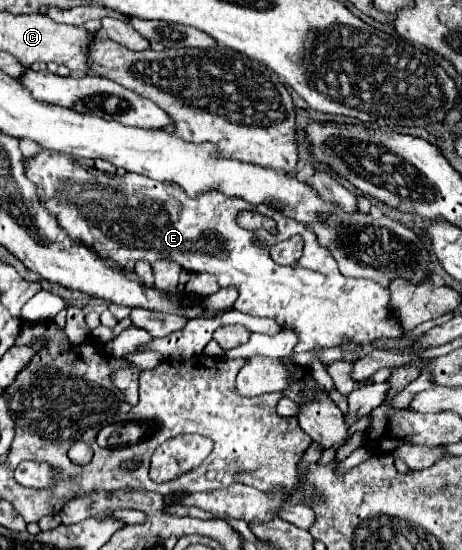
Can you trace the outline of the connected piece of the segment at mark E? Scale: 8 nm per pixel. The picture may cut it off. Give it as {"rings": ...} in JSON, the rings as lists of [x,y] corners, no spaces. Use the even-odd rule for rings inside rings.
{"rings":[[[53,151],[39,153],[37,157],[25,161],[25,173],[33,183],[37,185],[37,191],[41,195],[43,207],[49,209],[59,225],[69,233],[71,239],[83,241],[85,245],[93,247],[101,257],[113,259],[119,265],[127,265],[129,261],[145,259],[149,263],[157,259],[173,259],[181,267],[189,269],[191,273],[211,273],[219,279],[221,287],[237,285],[239,287],[239,299],[235,301],[235,309],[241,313],[249,313],[253,317],[269,317],[277,321],[283,329],[289,329],[297,333],[297,345],[295,353],[311,351],[313,347],[339,347],[343,343],[355,343],[355,345],[373,345],[379,339],[401,339],[405,335],[403,327],[399,327],[395,319],[395,311],[389,307],[389,289],[381,283],[367,281],[367,279],[347,279],[339,273],[335,259],[327,249],[323,249],[317,239],[313,237],[309,229],[305,229],[301,223],[283,217],[279,211],[275,211],[269,205],[251,205],[243,199],[231,199],[217,191],[201,193],[197,199],[189,199],[181,187],[175,183],[161,183],[153,181],[145,175],[127,173],[123,177],[97,171],[95,167],[85,167],[69,159],[67,155],[57,155]],[[241,211],[255,211],[265,217],[271,217],[277,223],[277,231],[245,231],[237,223],[237,215]],[[291,235],[303,237],[303,255],[299,259],[299,265],[277,265],[267,251],[267,245],[273,243],[273,239],[283,241]],[[259,237],[263,241],[263,247],[255,247],[253,239]]]}

